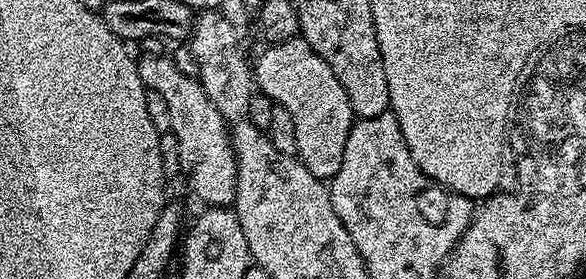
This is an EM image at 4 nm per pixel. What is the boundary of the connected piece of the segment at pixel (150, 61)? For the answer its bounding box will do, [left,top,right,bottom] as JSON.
[137,55,235,208]

